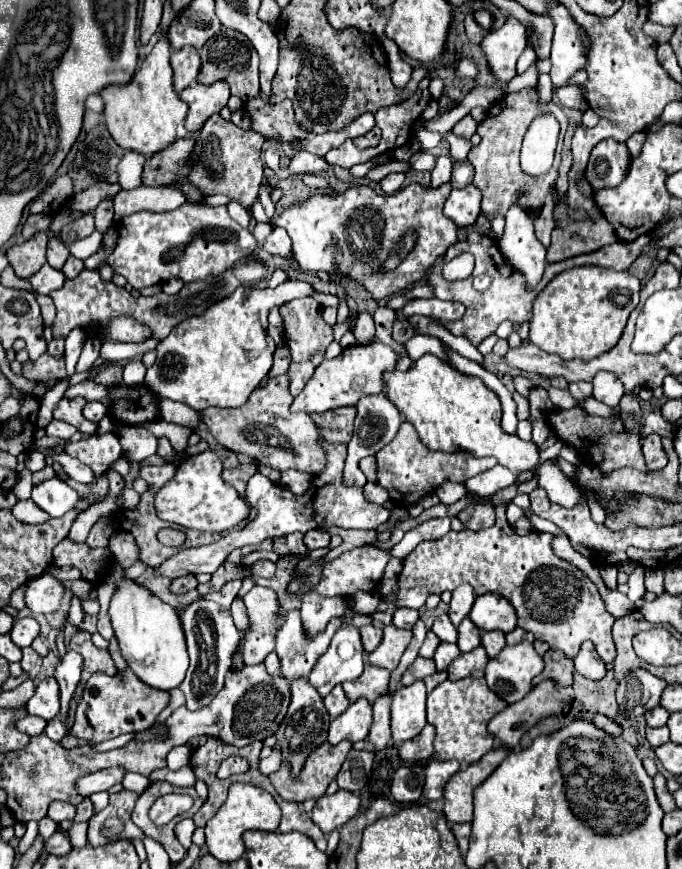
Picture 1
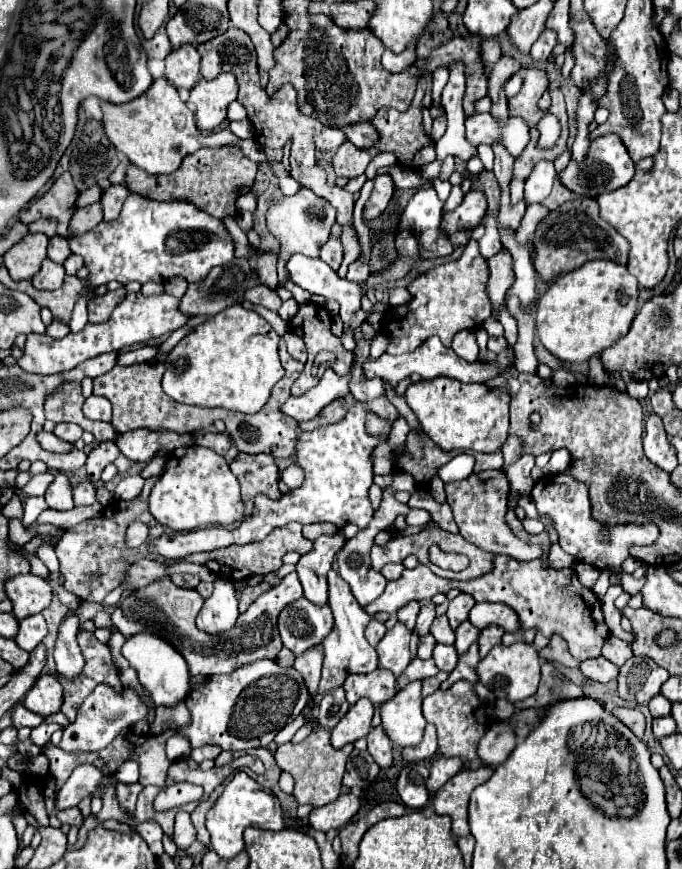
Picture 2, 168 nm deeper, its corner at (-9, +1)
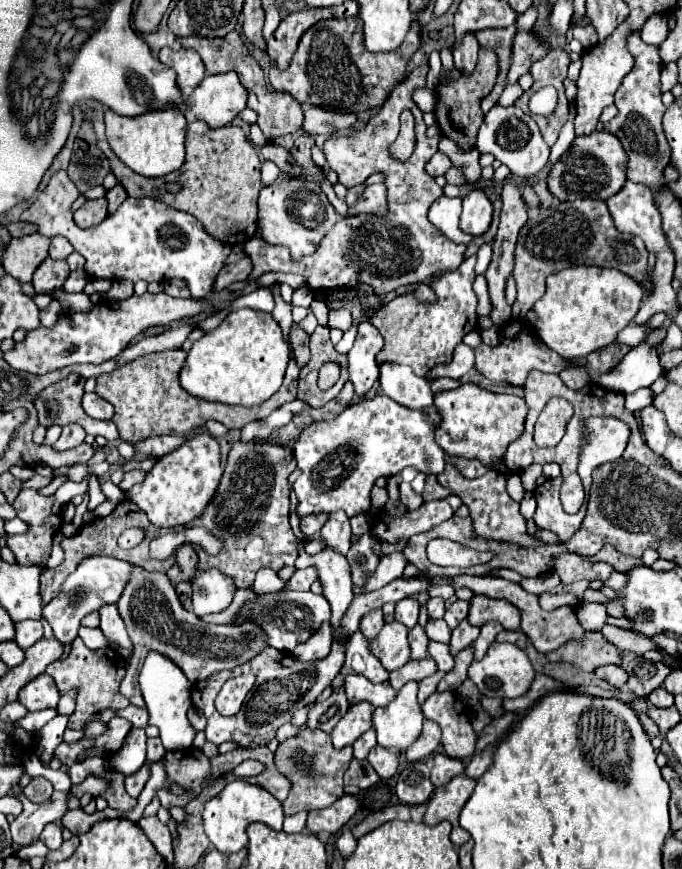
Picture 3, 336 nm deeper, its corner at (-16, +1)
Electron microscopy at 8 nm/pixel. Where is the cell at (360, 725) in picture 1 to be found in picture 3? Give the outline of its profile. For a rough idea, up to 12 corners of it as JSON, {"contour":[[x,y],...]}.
{"contour":[[360,702],[330,732],[334,748],[372,728],[372,706]]}

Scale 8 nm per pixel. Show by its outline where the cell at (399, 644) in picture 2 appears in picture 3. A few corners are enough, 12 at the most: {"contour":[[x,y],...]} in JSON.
{"contour":[[388,622],[368,648],[390,670],[410,660],[408,628]]}

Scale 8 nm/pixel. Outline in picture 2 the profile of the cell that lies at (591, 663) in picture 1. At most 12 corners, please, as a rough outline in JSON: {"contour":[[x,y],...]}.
{"contour":[[603,656],[581,662],[587,678],[603,684],[615,680],[619,668]]}

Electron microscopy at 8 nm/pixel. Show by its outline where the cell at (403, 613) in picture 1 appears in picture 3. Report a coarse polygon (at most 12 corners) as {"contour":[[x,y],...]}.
{"contour":[[416,598],[396,604],[394,618],[406,628],[418,624],[420,604]]}

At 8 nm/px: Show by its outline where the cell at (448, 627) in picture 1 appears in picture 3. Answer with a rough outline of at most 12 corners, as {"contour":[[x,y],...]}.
{"contour":[[430,618],[424,632],[430,640],[450,642],[444,620]]}

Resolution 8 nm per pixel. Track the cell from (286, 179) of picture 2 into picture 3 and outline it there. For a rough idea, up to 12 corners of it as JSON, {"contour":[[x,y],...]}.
{"contour":[[106,110],[112,152],[136,174],[184,164],[186,116]]}

